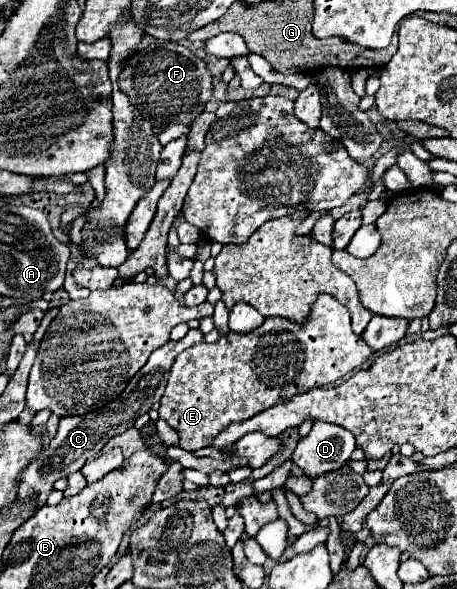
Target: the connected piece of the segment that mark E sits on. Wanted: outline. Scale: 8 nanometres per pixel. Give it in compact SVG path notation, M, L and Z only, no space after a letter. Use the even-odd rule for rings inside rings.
M320 295L316 299L316 305L312 307L312 317L308 317L304 325L272 317L266 319L264 325L256 329L256 333L242 335L230 331L212 345L198 343L182 351L172 365L158 413L160 419L168 421L168 425L180 435L180 447L186 451L196 451L212 445L214 437L222 433L230 423L246 421L282 401L290 401L294 395L304 393L308 389L336 383L346 373L360 367L366 357L370 357L370 349L362 343L360 337L354 335L350 327L348 309L344 309L344 305L340 305L334 297Z

